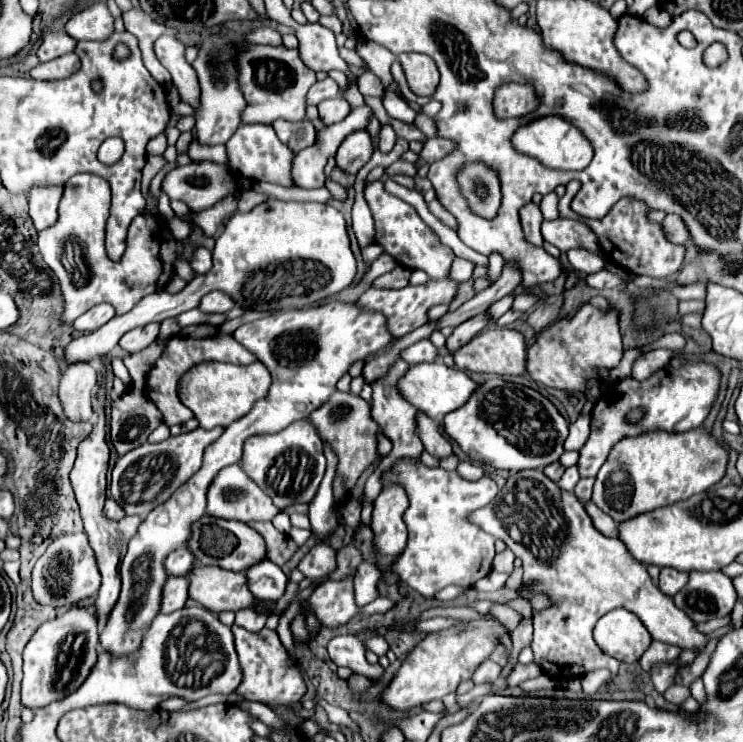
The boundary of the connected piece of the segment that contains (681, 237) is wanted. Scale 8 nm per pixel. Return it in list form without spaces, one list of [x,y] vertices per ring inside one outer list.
[[[667,214],[661,226],[663,226],[665,238],[669,238],[669,242],[673,242],[673,244],[683,244],[685,240],[689,240],[689,232],[687,232],[683,220],[677,218],[675,214]]]

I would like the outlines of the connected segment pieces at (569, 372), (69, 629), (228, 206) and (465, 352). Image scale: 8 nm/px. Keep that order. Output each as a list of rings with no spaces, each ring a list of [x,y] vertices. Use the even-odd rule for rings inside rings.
[[[583,304],[571,320],[559,320],[543,330],[537,342],[529,348],[527,370],[533,380],[553,386],[565,392],[583,392],[587,378],[597,378],[595,368],[613,368],[623,356],[619,334],[619,312],[615,308],[601,310],[591,304]]]
[[[71,608],[69,612],[49,620],[37,628],[23,652],[23,686],[21,704],[37,710],[49,706],[49,702],[61,700],[73,694],[89,676],[93,664],[97,662],[97,642],[99,642],[99,622],[87,608]]]
[[[227,196],[219,204],[207,208],[207,210],[201,210],[199,214],[191,214],[191,218],[195,224],[199,224],[203,228],[205,236],[213,238],[217,234],[217,228],[225,220],[229,220],[235,212],[237,212],[237,196]]]
[[[487,328],[485,332],[477,334],[471,342],[461,346],[453,352],[455,364],[461,370],[469,372],[487,372],[487,374],[499,374],[499,376],[519,376],[525,370],[525,340],[521,332],[509,330],[509,328]]]

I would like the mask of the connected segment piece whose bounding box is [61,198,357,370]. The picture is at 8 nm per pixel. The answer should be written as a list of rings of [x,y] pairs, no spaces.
[[[267,198],[263,204],[253,208],[251,212],[237,212],[223,228],[221,236],[217,238],[215,250],[213,250],[213,268],[203,274],[195,276],[179,294],[169,294],[167,290],[159,290],[157,294],[149,294],[137,302],[129,314],[115,316],[109,324],[103,324],[99,330],[79,336],[65,348],[65,358],[61,370],[73,362],[93,362],[109,354],[115,344],[121,340],[121,336],[133,328],[147,326],[149,322],[163,322],[165,318],[175,318],[187,310],[193,310],[199,306],[199,300],[213,290],[221,290],[229,294],[243,310],[257,310],[257,312],[277,312],[277,310],[289,310],[289,308],[305,308],[319,300],[331,298],[345,288],[351,286],[353,278],[357,274],[357,260],[349,246],[347,226],[345,218],[339,210],[335,210],[329,204],[317,204],[317,202],[283,202],[277,198]]]

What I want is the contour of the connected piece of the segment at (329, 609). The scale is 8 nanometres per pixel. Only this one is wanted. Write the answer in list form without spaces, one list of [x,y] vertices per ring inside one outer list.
[[[347,576],[343,580],[329,580],[317,586],[317,590],[309,598],[309,604],[321,626],[337,628],[349,622],[359,614],[353,598],[353,578]]]

